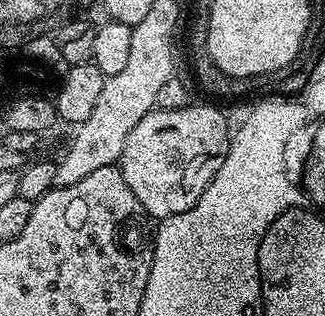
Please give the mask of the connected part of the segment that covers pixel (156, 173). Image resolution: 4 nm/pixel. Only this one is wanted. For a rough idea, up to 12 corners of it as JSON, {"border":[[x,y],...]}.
{"border":[[154,108],[119,163],[150,219],[187,212],[219,172],[224,112]]}

